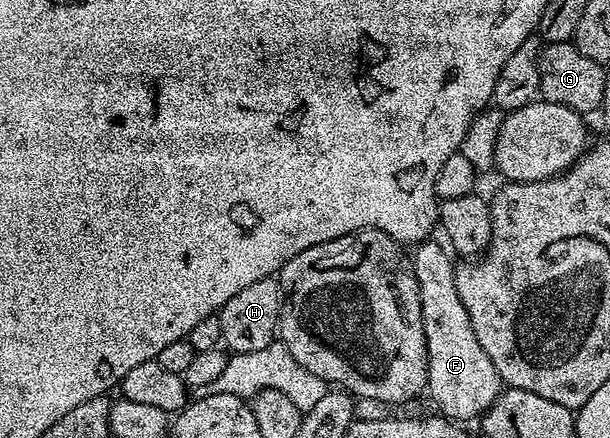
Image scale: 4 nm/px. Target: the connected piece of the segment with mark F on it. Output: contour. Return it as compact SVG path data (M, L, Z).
M436 239L422 241L411 254L422 299L422 327L426 331L426 393L440 408L437 410L449 419L479 419L500 398L502 382L498 371L494 371L494 363L490 363L490 355L482 351L482 343L478 343L474 327L470 327L470 315L466 315L466 307L462 307L462 299L458 299L453 258L441 245Z

